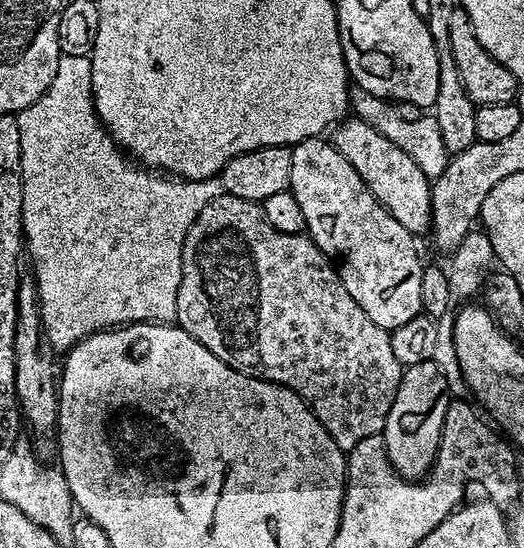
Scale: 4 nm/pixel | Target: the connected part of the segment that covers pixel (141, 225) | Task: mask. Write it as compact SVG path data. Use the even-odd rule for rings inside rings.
M59 53L59 56L58 56L58 63L57 63L57 64L56 64L56 76L52 76L52 84L48 84L48 88L47 88L47 89L46 89L46 91L45 91L45 92L44 92L44 96L40 96L40 100L36 100L36 101L35 101L35 102L33 102L33 103L32 103L32 104L28 104L28 108L24 108L24 109L23 109L23 110L19 110L19 111L18 111L18 113L17 113L17 115L16 115L16 117L17 117L17 120L18 120L18 123L19 123L19 124L20 124L20 164L21 164L21 165L22 165L22 232L23 232L23 235L24 235L24 246L25 246L25 249L26 249L26 250L27 250L27 251L28 251L28 258L29 258L29 254L30 254L30 262L31 262L31 264L32 264L32 265L34 265L34 271L32 271L32 277L33 277L33 280L34 280L34 283L35 283L35 284L36 284L36 285L38 285L38 307L39 307L39 308L40 308L40 316L41 316L41 317L42 317L42 333L43 333L43 335L44 335L44 338L45 338L45 341L46 341L46 342L47 342L47 343L48 343L48 345L49 345L49 347L50 347L50 349L51 349L51 351L54 351L54 352L59 352L59 351L58 351L58 350L62 350L62 351L61 351L61 352L69 352L69 351L70 351L70 350L71 350L71 349L72 349L72 348L73 348L73 347L74 347L74 346L75 346L75 344L76 344L76 343L78 343L78 342L79 342L79 341L80 341L80 340L84 340L84 339L85 339L85 338L86 338L86 337L87 337L87 336L88 336L88 335L89 335L89 334L99 334L99 333L100 333L100 331L102 331L102 330L109 330L109 329L111 329L111 328L117 328L117 327L119 327L119 326L128 326L128 325L130 325L130 323L132 323L132 322L160 322L160 323L163 323L163 324L170 324L170 323L173 323L173 322L174 322L174 321L175 321L175 319L177 319L177 316L178 316L178 313L177 313L177 312L176 312L176 296L177 296L177 295L178 295L178 293L179 293L179 292L180 292L180 280L181 280L181 279L182 279L182 249L183 249L183 248L184 248L184 240L185 240L185 239L186 239L186 237L187 237L187 236L188 236L188 228L192 228L192 224L193 224L193 223L194 223L194 221L195 221L195 220L196 220L196 216L200 216L200 212L204 212L204 208L205 208L205 207L206 207L206 206L207 206L207 204L209 204L209 202L211 202L211 201L212 201L212 200L216 200L216 196L220 196L220 195L221 195L221 194L222 194L222 193L223 193L223 192L224 192L224 191L223 191L223 189L222 189L222 180L221 180L221 177L218 177L218 176L215 176L215 177L213 177L213 178L205 178L205 179L204 179L204 180L192 180L192 181L191 181L191 182L187 182L187 181L185 181L185 180L183 180L183 179L180 179L180 178L176 178L176 177L173 177L173 176L167 176L167 175L166 175L166 174L165 174L165 173L162 173L162 172L151 172L151 171L150 171L150 170L149 170L149 169L146 169L146 168L143 168L143 167L142 167L142 166L141 166L141 165L138 165L138 164L135 164L135 163L134 163L134 162L133 162L133 161L131 161L131 159L130 159L130 158L129 158L129 157L127 157L127 155L126 155L126 154L125 154L125 153L123 153L123 151L122 151L122 150L121 150L121 149L120 149L120 147L119 147L119 145L118 145L118 143L117 143L117 142L115 142L115 140L114 140L114 138L113 138L113 137L112 137L112 136L111 136L111 135L110 135L110 133L109 133L109 132L108 132L108 131L107 131L107 130L106 130L106 128L105 128L105 126L103 126L103 125L102 125L102 122L101 122L101 121L100 121L100 119L98 119L98 114L97 114L97 113L96 113L96 111L94 111L94 97L93 97L93 96L92 96L92 84L91 84L91 83L90 83L90 76L91 76L91 68L90 68L90 60L89 60L89 57L87 57L87 55L66 55L66 54L64 54L64 53Z

